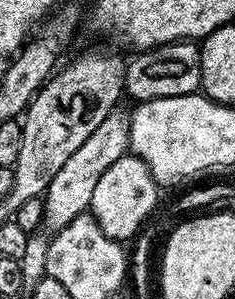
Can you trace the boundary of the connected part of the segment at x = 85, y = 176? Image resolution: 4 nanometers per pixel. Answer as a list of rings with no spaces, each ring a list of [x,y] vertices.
[[[126,111],[111,112],[109,118],[105,118],[105,122],[101,122],[101,126],[97,126],[97,130],[93,130],[86,142],[65,161],[65,166],[61,166],[60,172],[53,177],[53,182],[49,182],[43,196],[42,227],[48,233],[61,231],[69,226],[69,222],[73,222],[73,218],[84,215],[90,209],[93,190],[101,174],[105,174],[105,170],[109,170],[109,166],[113,166],[113,162],[117,162],[117,158],[121,158],[128,151],[130,125],[131,117]]]

